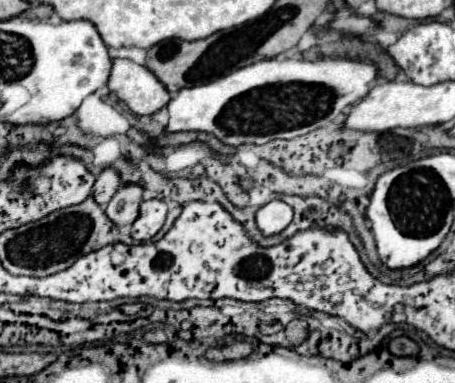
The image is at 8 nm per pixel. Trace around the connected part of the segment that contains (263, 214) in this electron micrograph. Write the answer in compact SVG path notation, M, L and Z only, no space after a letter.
M274 199L256 211L256 225L266 237L284 231L290 225L290 221L292 221L292 209L280 199Z

